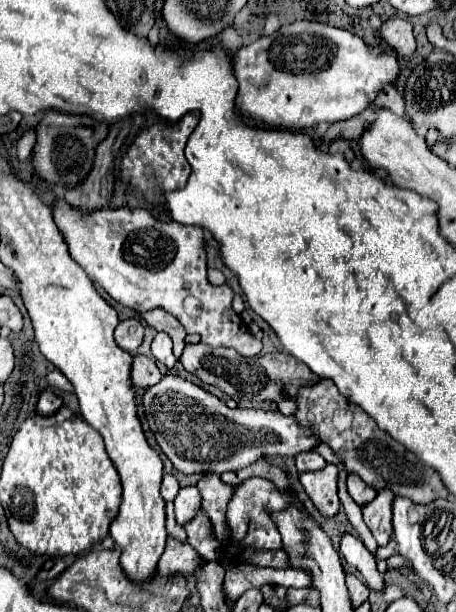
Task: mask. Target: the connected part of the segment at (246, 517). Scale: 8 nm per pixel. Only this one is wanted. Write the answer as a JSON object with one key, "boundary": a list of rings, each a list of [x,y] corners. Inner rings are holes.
{"boundary":[[[247,479],[243,481],[239,487],[235,487],[235,495],[229,501],[229,509],[227,509],[227,523],[229,523],[229,541],[221,547],[227,555],[233,555],[235,559],[239,559],[241,551],[253,547],[253,549],[281,549],[281,537],[279,531],[275,529],[275,523],[269,517],[269,511],[279,511],[285,509],[289,505],[291,499],[287,499],[289,493],[281,493],[277,491],[277,487],[267,481],[267,479]]]}

